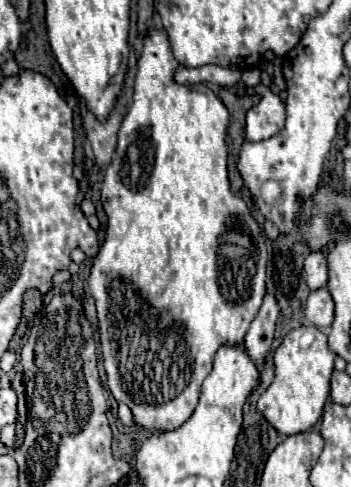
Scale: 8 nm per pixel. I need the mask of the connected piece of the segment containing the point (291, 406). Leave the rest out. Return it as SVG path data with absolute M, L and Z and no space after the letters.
M301 326L291 330L281 346L275 350L275 378L271 386L257 400L257 410L281 434L291 436L311 430L321 418L323 406L329 398L329 376L333 372L335 354L327 344L323 330L315 326Z

